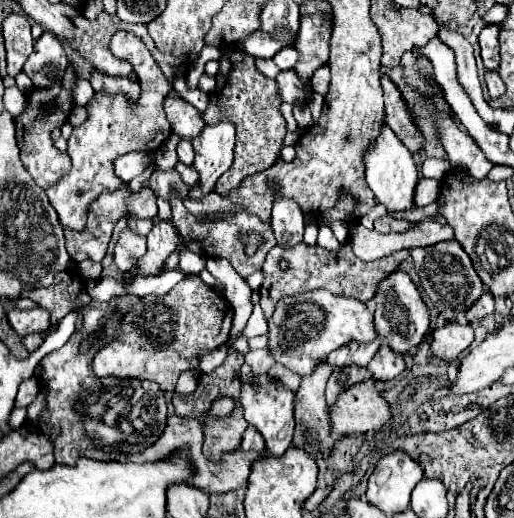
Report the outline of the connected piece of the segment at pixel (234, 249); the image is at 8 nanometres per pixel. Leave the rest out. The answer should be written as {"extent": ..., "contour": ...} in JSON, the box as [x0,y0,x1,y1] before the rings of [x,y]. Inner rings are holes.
{"extent":[171,194,277,278],"contour":[[[171,194],[171,208],[175,208],[175,226],[177,230],[181,232],[183,240],[185,240],[185,246],[191,250],[191,252],[197,252],[201,254],[203,258],[211,258],[211,256],[219,256],[219,258],[227,258],[231,262],[231,266],[243,276],[247,278],[249,274],[253,274],[255,270],[259,270],[265,262],[265,254],[277,244],[275,242],[275,236],[273,236],[273,230],[269,228],[269,224],[261,224],[259,218],[255,218],[253,214],[249,212],[237,212],[237,214],[231,214],[227,218],[221,218],[221,220],[215,220],[215,222],[197,222],[189,212],[187,208],[183,206],[181,198],[177,198],[175,194]],[[245,234],[261,234],[263,236],[263,242],[259,244],[259,250],[249,258],[245,254],[245,242],[243,242],[243,236]]]}

